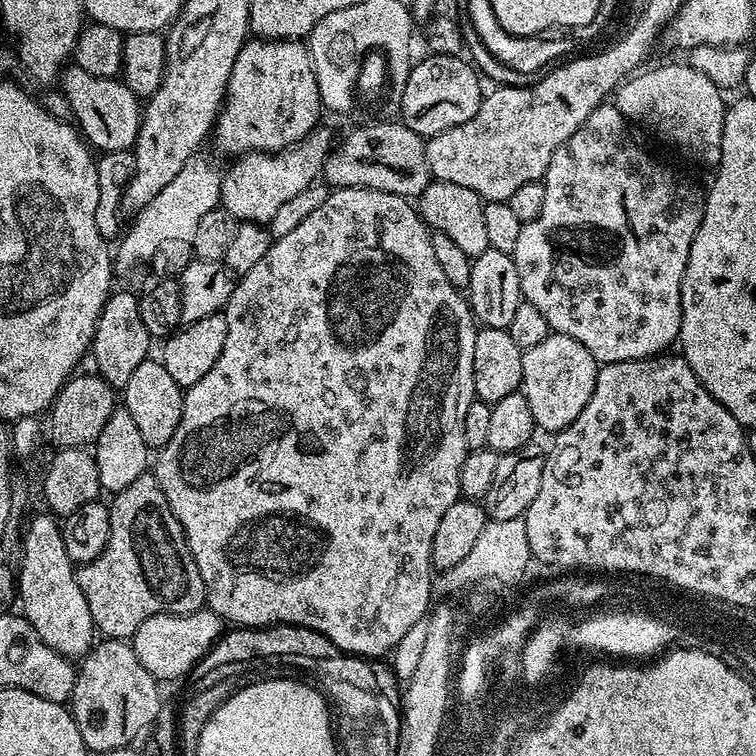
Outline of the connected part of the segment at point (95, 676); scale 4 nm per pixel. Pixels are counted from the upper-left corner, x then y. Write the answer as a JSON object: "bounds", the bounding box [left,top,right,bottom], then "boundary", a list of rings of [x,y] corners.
{"bounds":[70,639,160,754],"boundary":[[[101,639],[93,643],[88,655],[79,661],[76,669],[76,681],[70,701],[70,711],[78,726],[78,734],[82,734],[82,742],[89,753],[107,754],[110,750],[129,747],[160,716],[160,688],[155,676],[138,662],[138,654],[132,649],[128,640]]]}

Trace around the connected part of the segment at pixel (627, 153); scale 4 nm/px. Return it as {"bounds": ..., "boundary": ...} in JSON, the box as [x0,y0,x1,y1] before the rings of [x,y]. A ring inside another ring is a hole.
{"bounds":[511,102,704,365],"boundary":[[[605,102],[599,104],[594,110],[594,114],[590,114],[590,118],[586,118],[586,122],[582,122],[582,126],[578,130],[574,130],[574,134],[570,134],[570,138],[566,138],[566,142],[562,142],[562,146],[558,146],[558,150],[554,150],[554,158],[550,158],[550,166],[546,170],[543,178],[544,189],[546,190],[546,202],[542,202],[542,210],[538,210],[538,218],[534,218],[530,222],[526,222],[522,226],[522,234],[518,234],[518,250],[514,250],[511,254],[512,261],[516,264],[518,270],[518,282],[520,283],[520,295],[525,300],[529,300],[534,306],[538,306],[538,310],[542,310],[542,318],[546,318],[549,329],[558,334],[566,334],[570,338],[574,338],[574,342],[582,342],[582,346],[586,346],[586,350],[590,350],[590,354],[595,358],[597,365],[613,364],[614,362],[630,362],[631,360],[646,360],[653,356],[659,356],[665,350],[677,343],[680,338],[680,327],[682,326],[682,278],[686,274],[686,262],[690,258],[690,246],[694,242],[694,234],[698,234],[698,226],[704,217],[704,197],[703,191],[699,192],[694,185],[688,180],[683,180],[676,172],[671,172],[664,164],[652,164],[652,156],[648,152],[643,152],[638,145],[632,141],[632,136],[628,133],[630,129],[629,121],[624,119],[623,114],[617,110],[615,103]]]}

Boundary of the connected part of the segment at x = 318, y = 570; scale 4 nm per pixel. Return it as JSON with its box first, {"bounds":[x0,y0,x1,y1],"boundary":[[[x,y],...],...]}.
{"bounds":[154,188,478,658],"boundary":[[[337,188],[329,191],[326,202],[313,210],[299,226],[294,226],[290,234],[275,237],[266,250],[266,255],[252,267],[246,270],[233,283],[232,293],[228,299],[228,305],[222,310],[226,318],[226,342],[222,345],[222,354],[218,354],[218,362],[210,366],[210,374],[194,382],[194,386],[184,393],[184,405],[182,406],[182,418],[178,422],[178,430],[174,430],[174,438],[166,442],[166,446],[159,449],[157,458],[154,460],[154,475],[162,494],[166,494],[166,502],[178,518],[178,522],[184,531],[186,542],[190,546],[190,554],[198,566],[198,574],[202,574],[204,583],[204,595],[206,604],[211,611],[220,617],[221,621],[232,626],[242,628],[267,628],[270,624],[297,624],[306,626],[310,630],[318,630],[318,634],[326,634],[334,646],[338,646],[341,653],[351,654],[361,658],[384,658],[391,653],[396,643],[402,643],[409,639],[408,631],[416,623],[423,621],[430,611],[432,600],[432,543],[434,542],[434,530],[438,530],[438,522],[442,522],[442,514],[454,506],[454,502],[461,499],[460,495],[460,471],[462,462],[466,458],[469,449],[466,446],[466,434],[462,430],[462,421],[466,419],[466,410],[470,402],[476,399],[474,390],[474,338],[478,331],[477,321],[472,315],[472,309],[468,306],[465,293],[456,288],[446,278],[442,266],[434,259],[434,246],[432,245],[432,232],[427,224],[420,219],[419,211],[412,208],[407,199],[398,194],[386,194],[382,190],[370,190],[369,188]]]}

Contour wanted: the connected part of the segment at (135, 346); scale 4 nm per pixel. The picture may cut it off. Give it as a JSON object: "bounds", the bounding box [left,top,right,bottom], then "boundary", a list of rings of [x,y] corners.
{"bounds":[90,291,154,390],"boundary":[[[113,291],[109,295],[107,302],[102,306],[102,314],[98,318],[96,329],[92,335],[90,360],[92,356],[93,362],[96,363],[95,371],[111,388],[123,390],[126,382],[130,382],[130,374],[134,374],[134,370],[138,370],[138,366],[142,366],[142,362],[149,359],[148,347],[151,344],[154,344],[154,339],[142,324],[137,293]]]}

